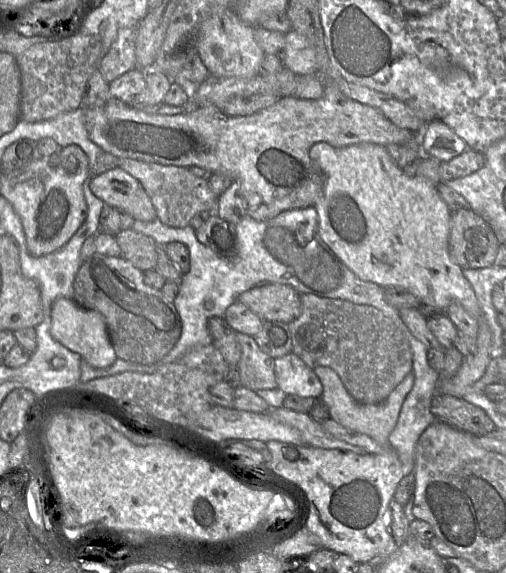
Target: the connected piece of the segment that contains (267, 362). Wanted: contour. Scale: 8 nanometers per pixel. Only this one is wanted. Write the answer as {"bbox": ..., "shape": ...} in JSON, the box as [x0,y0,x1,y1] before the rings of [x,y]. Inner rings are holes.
{"bbox":[236,332,277,391],"shape":[[[236,332],[236,338],[240,346],[240,385],[252,391],[277,388],[274,359],[258,347],[252,336]]]}

